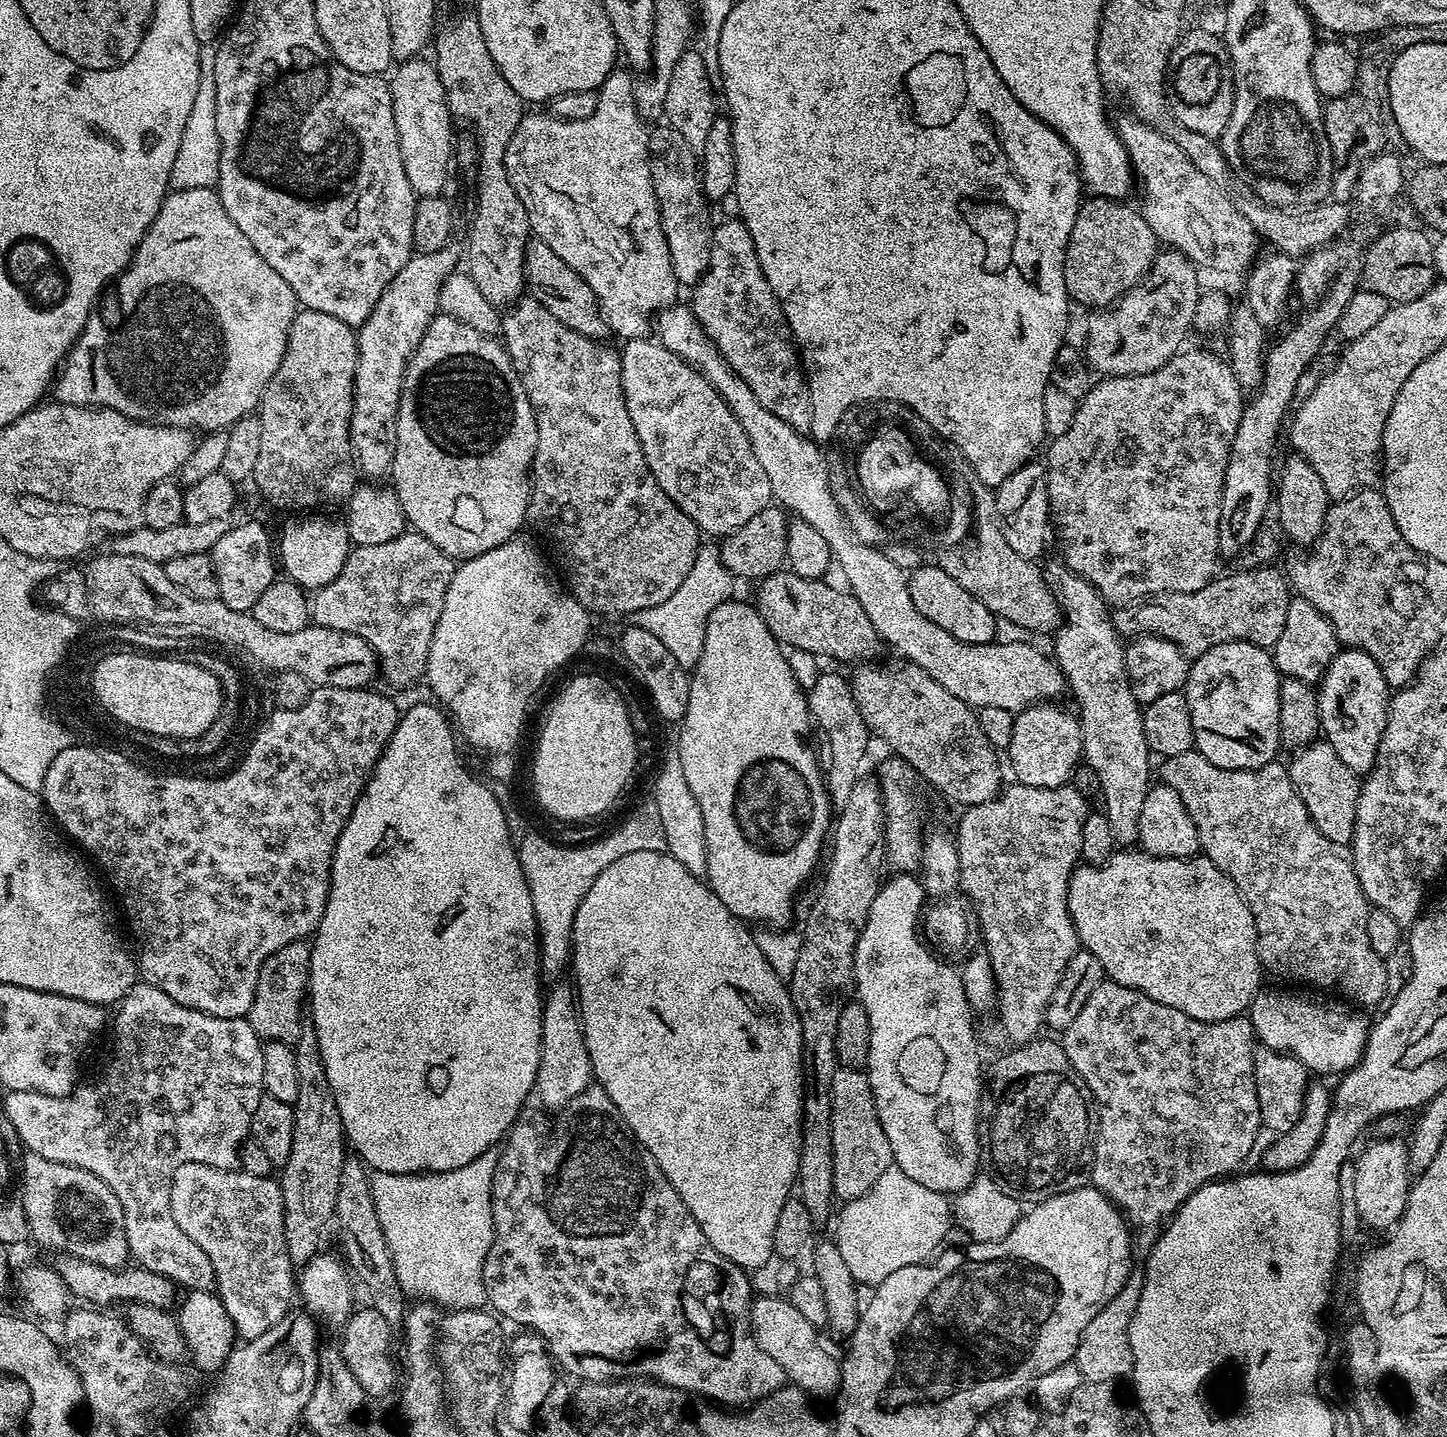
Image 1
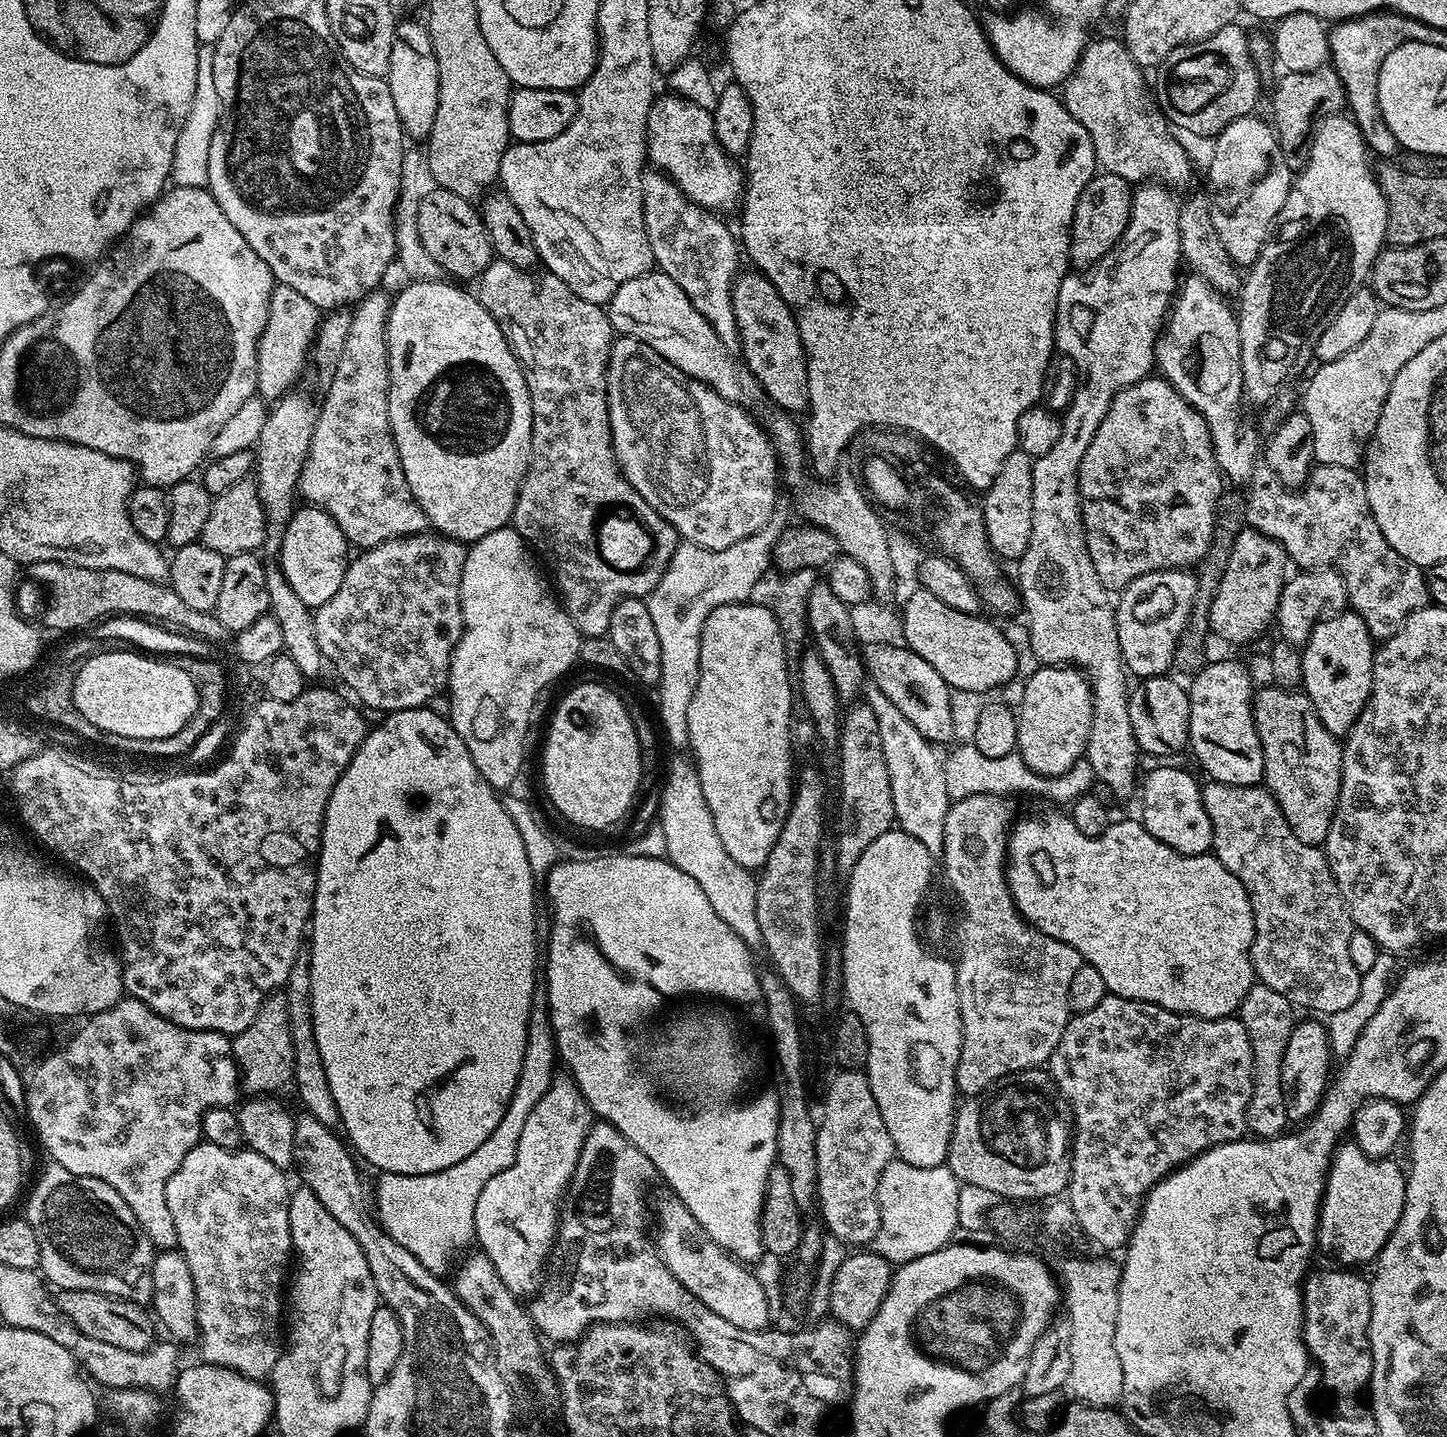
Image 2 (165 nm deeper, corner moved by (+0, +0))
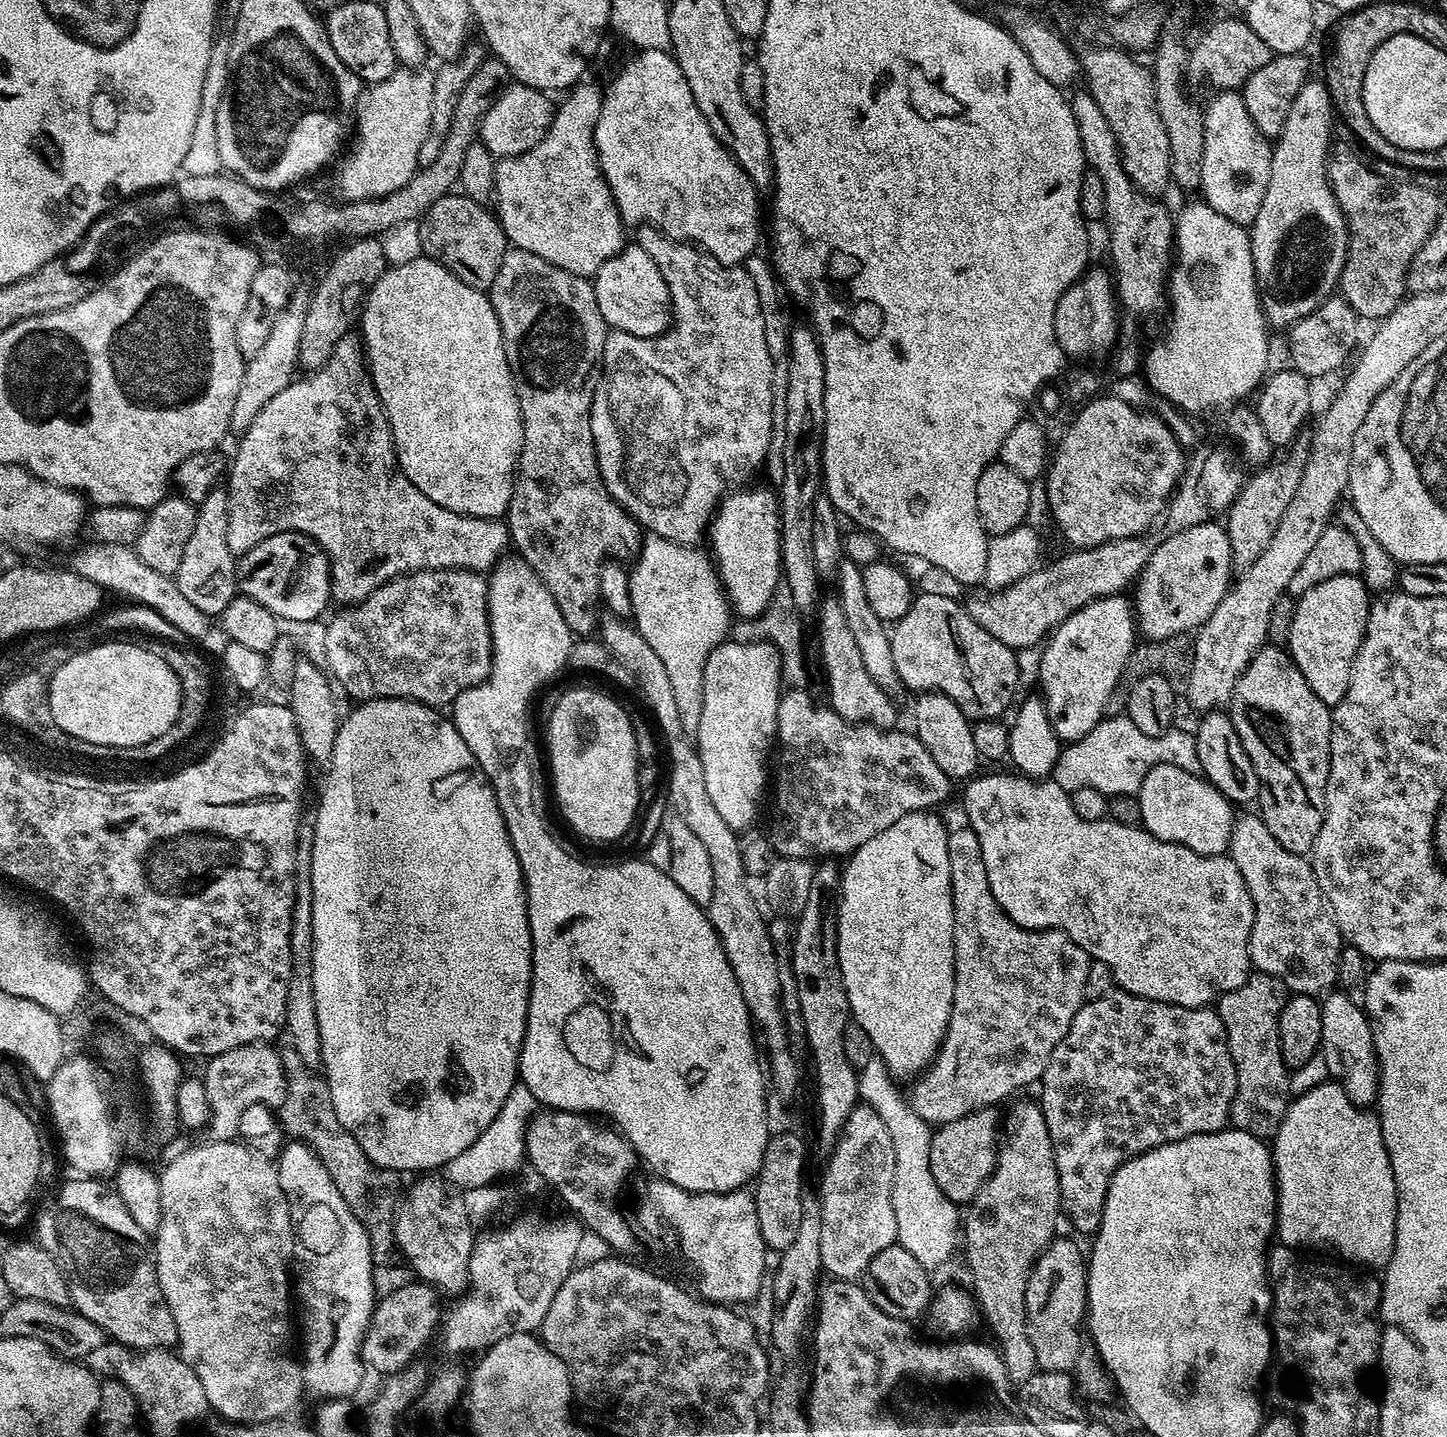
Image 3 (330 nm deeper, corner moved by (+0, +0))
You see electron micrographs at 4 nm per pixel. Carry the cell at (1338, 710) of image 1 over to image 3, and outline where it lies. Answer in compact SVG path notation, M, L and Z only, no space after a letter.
M1359 575L1326 578L1296 600L1286 651L1302 670L1302 678L1326 705L1334 706L1350 690L1350 674L1358 646L1366 634L1370 589Z

